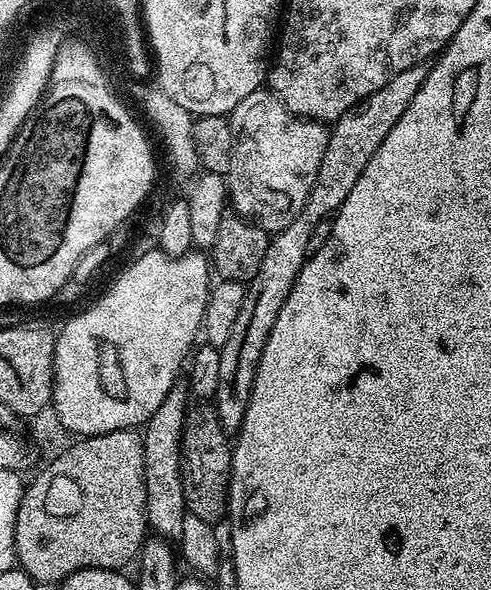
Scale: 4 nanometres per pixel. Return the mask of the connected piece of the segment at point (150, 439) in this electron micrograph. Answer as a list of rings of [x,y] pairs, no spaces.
[[[184,382],[176,383],[170,394],[166,394],[162,406],[154,410],[142,432],[145,446],[145,490],[148,495],[147,523],[151,531],[160,538],[179,538],[183,534],[186,480],[182,475],[182,445],[184,424],[188,421],[190,411],[188,396],[190,400],[189,385]]]

